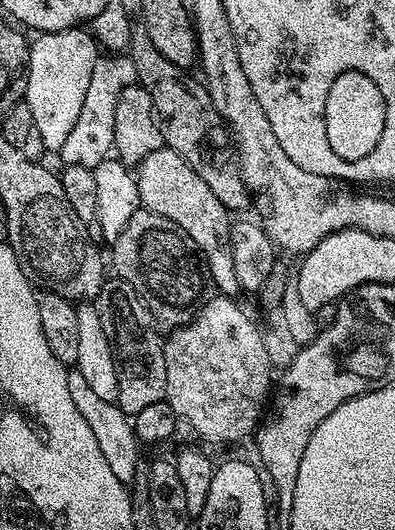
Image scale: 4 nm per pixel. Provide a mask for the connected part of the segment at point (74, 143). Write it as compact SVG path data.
M115 53L98 58L95 70L91 73L91 84L87 87L87 97L84 99L83 110L71 133L67 137L59 157L65 165L83 166L93 169L99 163L108 160L114 150L115 105L119 95L126 87L136 84L137 72L134 61L126 54Z

